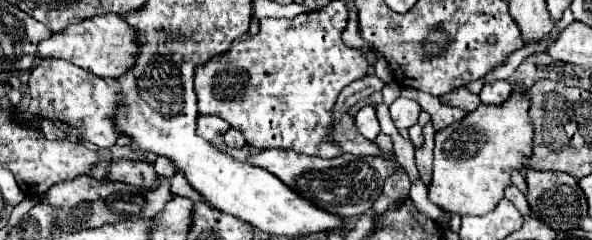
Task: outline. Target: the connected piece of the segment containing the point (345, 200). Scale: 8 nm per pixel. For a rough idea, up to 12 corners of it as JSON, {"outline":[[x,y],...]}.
{"outline":[[264,149],[244,161],[344,219],[370,211],[396,163]]}

